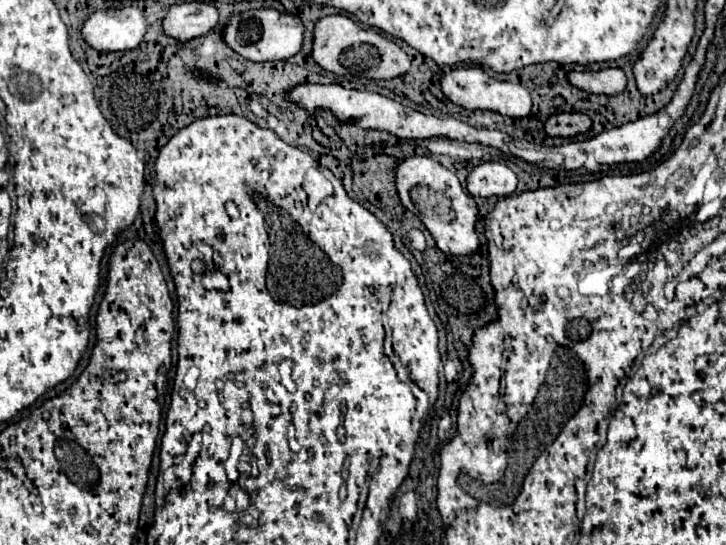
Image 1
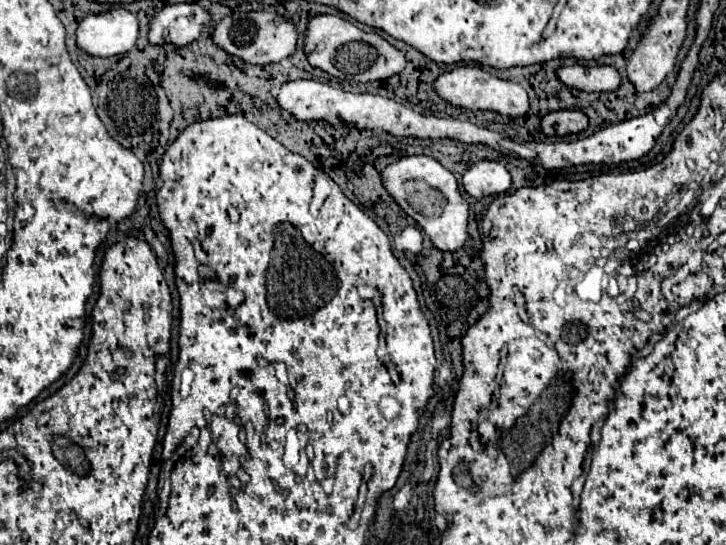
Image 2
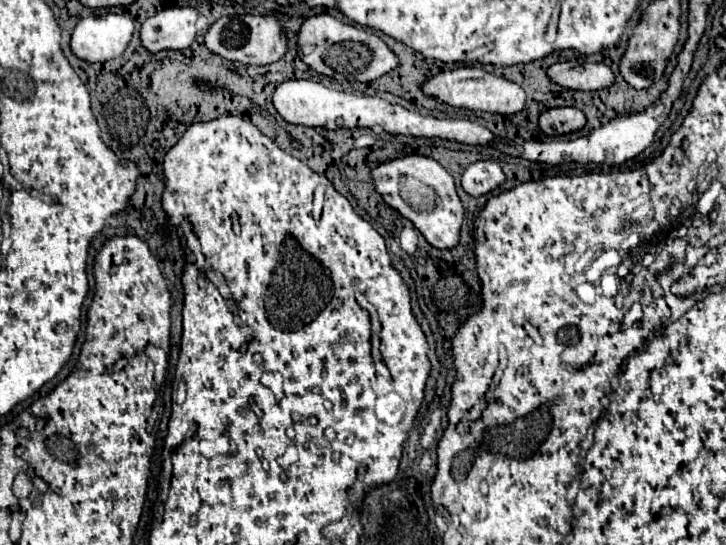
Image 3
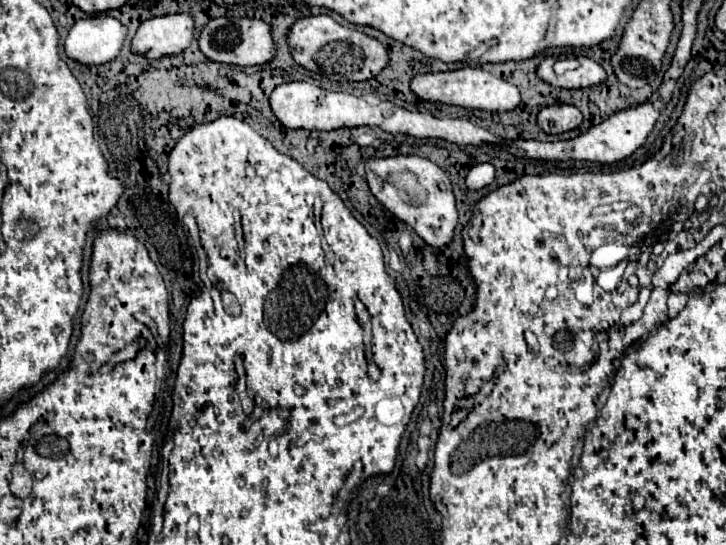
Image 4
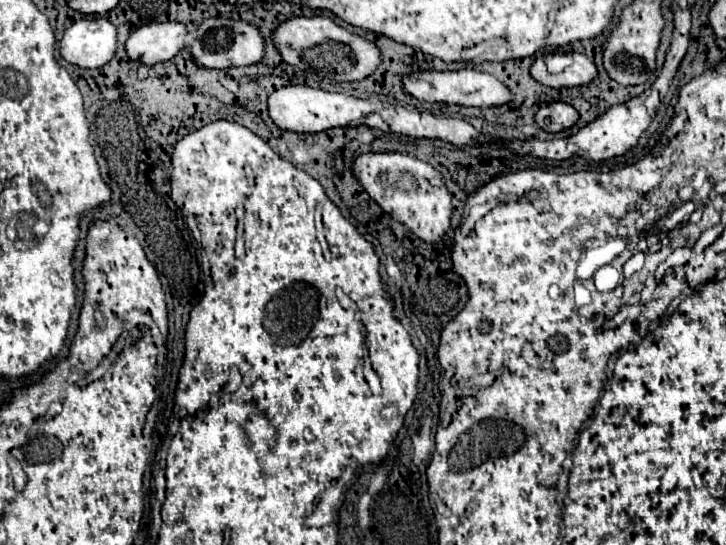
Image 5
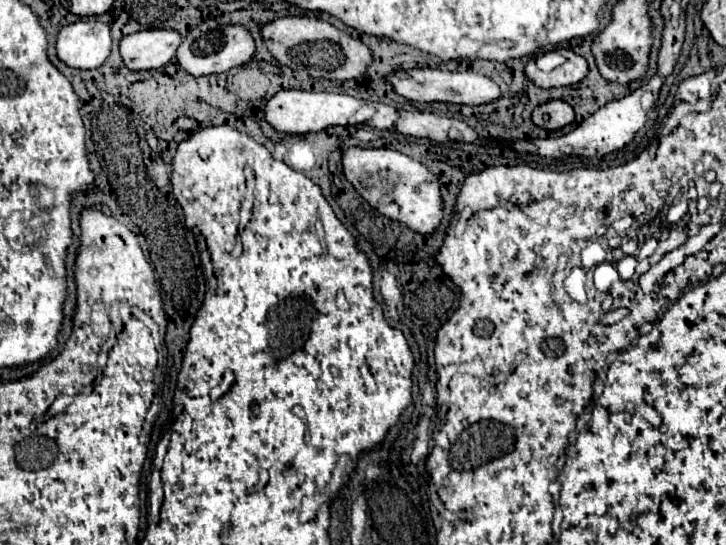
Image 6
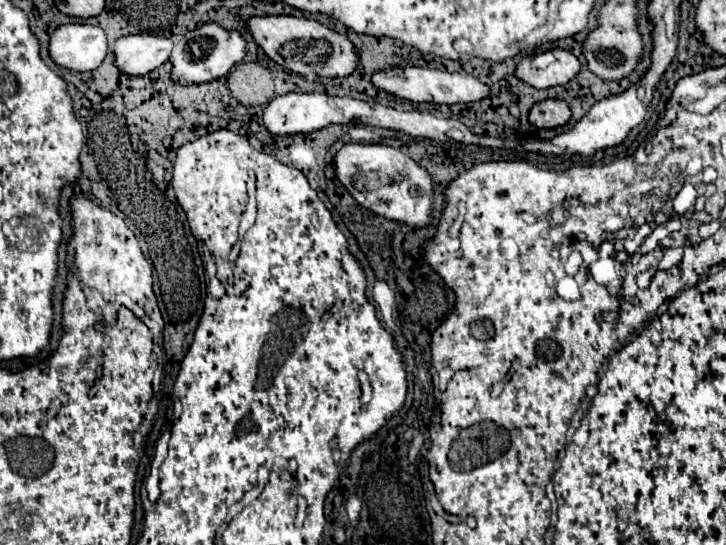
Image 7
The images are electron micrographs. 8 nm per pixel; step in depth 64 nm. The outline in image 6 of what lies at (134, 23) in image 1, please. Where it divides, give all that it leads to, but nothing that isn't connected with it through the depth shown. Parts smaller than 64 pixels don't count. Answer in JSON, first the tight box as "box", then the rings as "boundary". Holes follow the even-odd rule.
{"box":[56,20,112,70],"boundary":[[[80,20],[62,26],[56,40],[58,58],[80,70],[96,70],[104,64],[112,48],[110,28],[102,20]]]}

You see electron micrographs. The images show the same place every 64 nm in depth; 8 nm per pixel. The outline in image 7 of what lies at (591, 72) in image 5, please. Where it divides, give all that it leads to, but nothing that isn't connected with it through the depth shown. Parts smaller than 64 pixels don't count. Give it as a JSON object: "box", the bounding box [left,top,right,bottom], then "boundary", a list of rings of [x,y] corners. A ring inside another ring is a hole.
{"box":[516,48,580,88],"boundary":[[[554,48],[550,50],[554,54],[554,62],[540,70],[534,68],[530,64],[530,58],[524,58],[518,66],[516,66],[516,78],[534,86],[534,88],[550,88],[550,86],[558,86],[558,84],[566,84],[570,82],[578,70],[580,70],[580,62],[572,52],[566,52],[562,48]]]}

